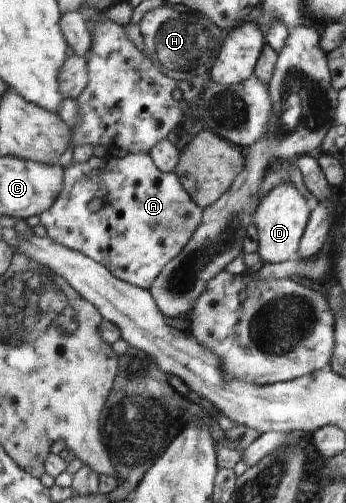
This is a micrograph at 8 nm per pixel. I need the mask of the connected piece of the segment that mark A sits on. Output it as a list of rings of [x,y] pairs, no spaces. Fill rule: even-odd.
[[[130,152],[128,155],[122,158],[115,157],[96,157],[92,156],[86,162],[79,162],[78,160],[72,160],[70,165],[65,168],[65,189],[61,194],[61,197],[56,201],[53,208],[47,210],[44,214],[41,214],[41,224],[47,228],[47,234],[54,238],[56,242],[64,244],[66,247],[70,247],[74,250],[82,251],[82,254],[88,255],[94,262],[102,263],[102,266],[107,266],[122,282],[130,283],[132,286],[142,287],[144,290],[149,290],[156,280],[158,274],[162,272],[162,269],[177,257],[182,252],[182,249],[189,244],[190,238],[201,226],[201,218],[204,216],[204,210],[193,201],[193,197],[189,194],[189,191],[181,185],[180,176],[175,172],[166,173],[162,171],[153,158],[144,152]],[[94,199],[101,199],[102,206],[97,212],[93,212],[89,208],[89,204]]]

